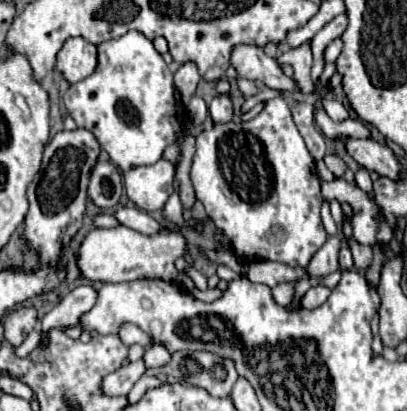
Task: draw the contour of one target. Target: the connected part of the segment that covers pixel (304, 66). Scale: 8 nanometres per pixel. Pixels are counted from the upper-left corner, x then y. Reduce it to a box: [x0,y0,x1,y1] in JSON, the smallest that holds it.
[277,41,315,93]

